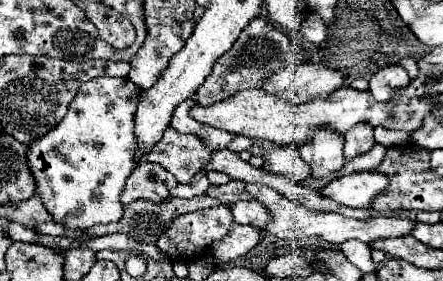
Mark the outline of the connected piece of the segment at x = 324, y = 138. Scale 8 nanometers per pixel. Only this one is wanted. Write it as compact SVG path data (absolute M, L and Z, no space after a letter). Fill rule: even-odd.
M317 134L301 146L301 156L311 168L311 178L333 178L343 166L343 138L337 134Z

